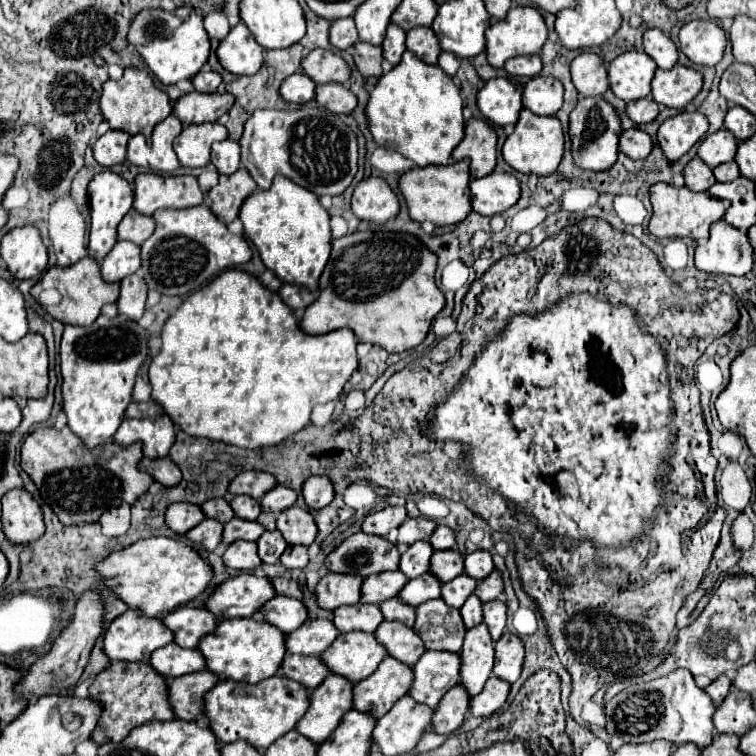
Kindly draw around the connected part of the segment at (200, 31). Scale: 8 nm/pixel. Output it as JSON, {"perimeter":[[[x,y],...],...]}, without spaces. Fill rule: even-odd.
{"perimeter":[[[159,8],[143,10],[135,16],[127,38],[129,44],[135,46],[135,50],[143,56],[155,78],[159,78],[165,86],[177,84],[185,78],[193,78],[207,62],[211,52],[209,36],[203,28],[203,16],[197,14],[193,8],[177,8],[173,12],[165,12]]]}

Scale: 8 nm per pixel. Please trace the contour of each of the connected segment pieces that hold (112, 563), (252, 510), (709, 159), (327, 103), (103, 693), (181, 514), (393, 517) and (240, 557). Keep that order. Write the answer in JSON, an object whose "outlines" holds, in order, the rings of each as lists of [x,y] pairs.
{"outlines":[[[[173,538],[139,540],[119,552],[111,552],[105,560],[95,564],[95,572],[121,602],[149,618],[161,618],[197,598],[213,578],[211,566],[187,544]]],[[[235,496],[235,498],[231,498],[231,508],[233,508],[235,516],[241,518],[241,520],[257,520],[257,516],[261,514],[259,502],[249,498],[249,496]]],[[[717,130],[715,134],[709,134],[701,146],[697,156],[709,166],[715,168],[723,162],[731,162],[737,152],[737,138],[729,130]]],[[[343,84],[317,86],[315,100],[319,106],[325,106],[327,110],[331,110],[335,114],[351,114],[357,106],[357,96]]],[[[113,662],[109,668],[99,672],[89,686],[89,698],[103,706],[103,714],[91,734],[95,744],[121,742],[135,726],[147,724],[151,720],[173,720],[173,710],[167,702],[167,680],[157,674],[149,664],[143,662]]],[[[177,502],[171,504],[165,512],[165,524],[175,532],[175,534],[187,534],[193,526],[203,522],[205,516],[197,504],[189,502]]],[[[387,506],[379,512],[373,512],[365,518],[361,530],[373,536],[385,536],[391,528],[397,528],[403,520],[407,520],[407,510],[403,506]]],[[[235,542],[223,554],[223,562],[235,570],[255,570],[261,564],[255,542]]]]}

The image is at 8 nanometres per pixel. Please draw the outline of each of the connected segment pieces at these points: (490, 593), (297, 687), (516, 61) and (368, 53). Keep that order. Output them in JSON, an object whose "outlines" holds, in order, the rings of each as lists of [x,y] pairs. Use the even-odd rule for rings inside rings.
{"outlines":[[[[493,570],[485,580],[481,580],[475,588],[475,596],[481,600],[481,602],[491,602],[491,600],[497,600],[499,596],[503,594],[503,580],[501,580],[501,574],[497,570]]],[[[271,676],[257,684],[245,684],[235,680],[219,680],[205,694],[205,718],[211,732],[223,744],[245,740],[257,750],[265,750],[271,742],[295,728],[299,718],[309,706],[309,692],[299,682],[285,676]]],[[[515,56],[505,62],[505,70],[511,76],[537,76],[541,72],[541,58],[533,56]]],[[[357,42],[355,44],[355,64],[359,68],[359,72],[365,76],[365,78],[379,78],[383,72],[381,72],[381,60],[383,60],[383,50],[381,46],[373,46],[373,44],[367,44],[367,42]]]]}

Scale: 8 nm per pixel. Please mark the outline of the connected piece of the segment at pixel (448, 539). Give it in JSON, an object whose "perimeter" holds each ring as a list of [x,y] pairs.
{"perimeter":[[[437,526],[429,538],[429,544],[433,546],[433,550],[449,550],[455,544],[455,532],[447,526]]]}

